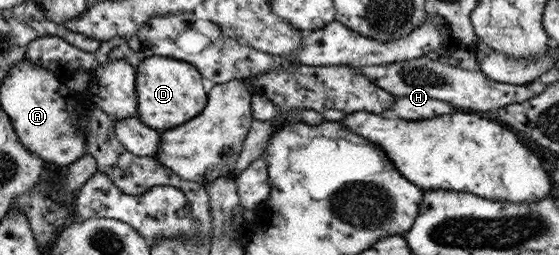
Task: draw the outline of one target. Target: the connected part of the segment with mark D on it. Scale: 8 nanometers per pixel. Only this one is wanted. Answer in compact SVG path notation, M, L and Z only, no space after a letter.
M161 56L145 57L134 67L136 115L143 125L158 131L177 127L193 119L206 104L200 73L190 63Z

